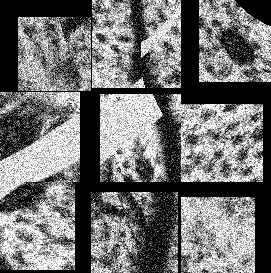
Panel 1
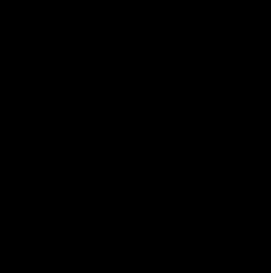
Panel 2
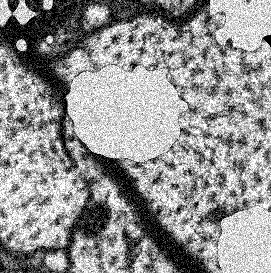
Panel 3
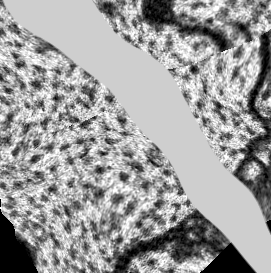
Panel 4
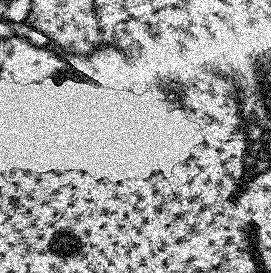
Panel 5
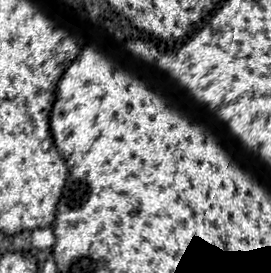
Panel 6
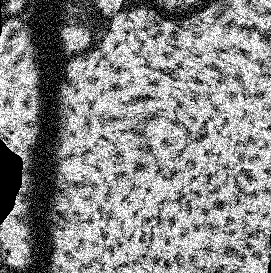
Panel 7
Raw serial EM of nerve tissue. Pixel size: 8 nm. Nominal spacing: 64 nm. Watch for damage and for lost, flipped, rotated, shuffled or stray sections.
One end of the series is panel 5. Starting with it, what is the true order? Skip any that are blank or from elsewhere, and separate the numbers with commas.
5, 1, 4, 6, 3, 7

